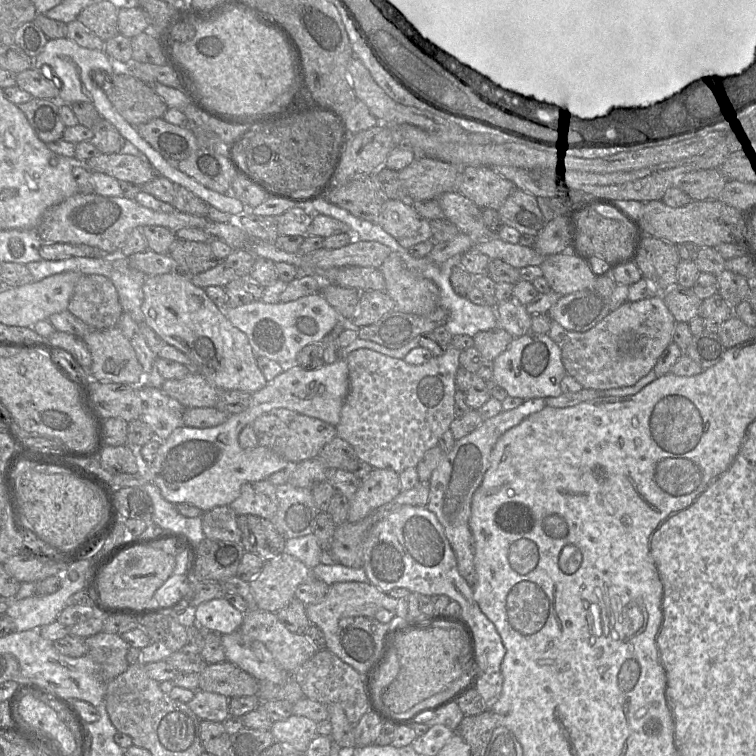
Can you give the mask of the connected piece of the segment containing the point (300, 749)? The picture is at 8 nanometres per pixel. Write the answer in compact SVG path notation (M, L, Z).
M291 715L283 721L273 722L270 731L274 741L297 753L304 753L317 737L317 722L306 717Z

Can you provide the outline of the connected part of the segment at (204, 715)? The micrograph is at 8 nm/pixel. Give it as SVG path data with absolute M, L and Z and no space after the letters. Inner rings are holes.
M197 690L187 705L199 720L222 723L229 717L229 699L217 693Z

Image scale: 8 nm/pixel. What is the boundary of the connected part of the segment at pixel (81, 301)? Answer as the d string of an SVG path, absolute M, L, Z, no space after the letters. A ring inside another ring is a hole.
M100 274L83 275L80 278L67 310L93 330L117 326L123 313L114 284Z

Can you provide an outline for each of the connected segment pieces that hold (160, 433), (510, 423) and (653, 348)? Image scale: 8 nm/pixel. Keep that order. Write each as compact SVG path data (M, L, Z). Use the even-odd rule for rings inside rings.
M140 384L137 395L141 401L141 420L147 423L160 441L166 440L177 428L183 426L186 408L161 388Z
M531 398L510 411L502 411L489 418L473 432L455 441L453 448L443 454L429 480L429 501L427 508L433 512L444 529L444 533L455 553L459 573L469 586L476 585L477 574L474 565L474 541L469 528L471 504L475 491L481 485L484 474L490 466L490 454L498 439L525 418L546 407L544 398Z
M662 295L626 302L590 330L567 332L559 345L566 374L584 389L608 390L633 386L653 370L660 355L672 342L676 323Z

